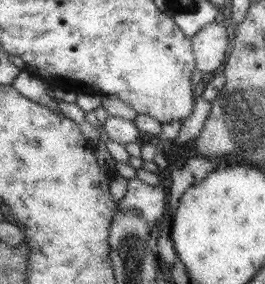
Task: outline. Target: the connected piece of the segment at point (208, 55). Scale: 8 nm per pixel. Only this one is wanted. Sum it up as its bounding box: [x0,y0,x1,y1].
[192,22,229,73]

